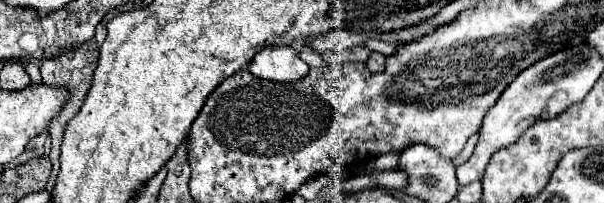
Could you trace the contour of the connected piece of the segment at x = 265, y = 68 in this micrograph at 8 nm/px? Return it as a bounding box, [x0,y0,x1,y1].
[248,46,308,82]

